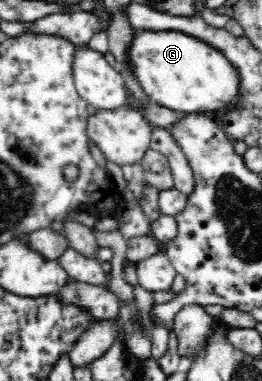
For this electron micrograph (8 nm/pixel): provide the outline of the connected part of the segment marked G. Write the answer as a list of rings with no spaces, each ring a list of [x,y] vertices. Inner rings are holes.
[[[137,31],[127,57],[137,82],[152,103],[176,112],[201,112],[216,118],[234,104],[239,93],[239,74],[218,49],[180,31]]]

